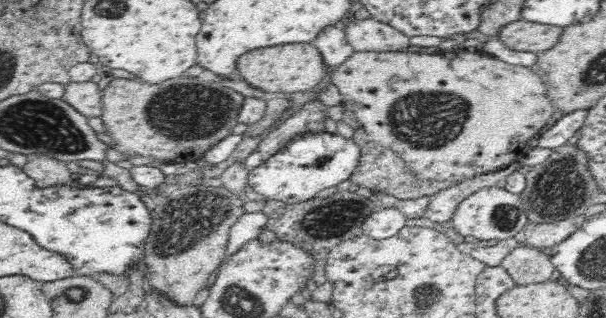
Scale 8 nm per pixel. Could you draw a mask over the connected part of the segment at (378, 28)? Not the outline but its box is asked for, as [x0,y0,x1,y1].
[343,18,410,52]

